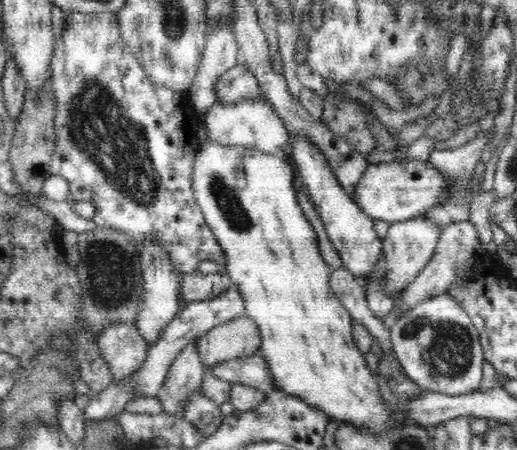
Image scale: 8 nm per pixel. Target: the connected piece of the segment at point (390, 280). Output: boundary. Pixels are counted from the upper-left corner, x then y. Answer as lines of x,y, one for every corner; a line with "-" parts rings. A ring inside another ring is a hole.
418,215
400,222
390,223
383,239
383,254
386,261
386,293
394,301
407,284
426,266
432,258
442,229
434,219

